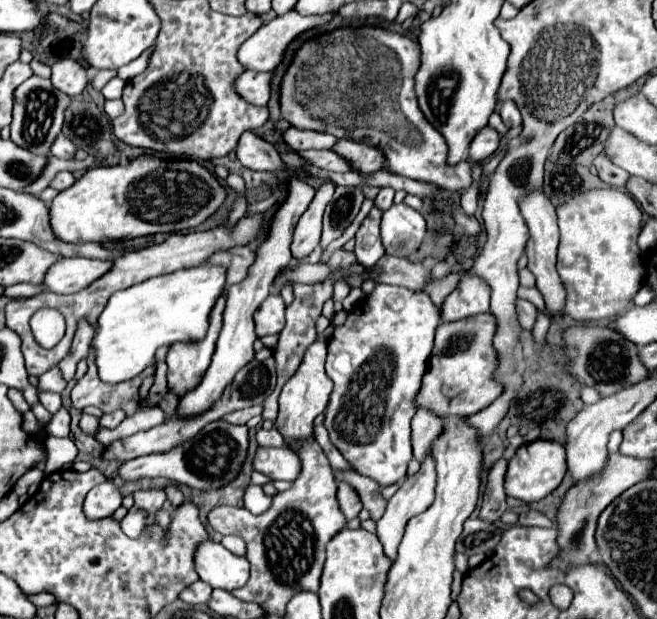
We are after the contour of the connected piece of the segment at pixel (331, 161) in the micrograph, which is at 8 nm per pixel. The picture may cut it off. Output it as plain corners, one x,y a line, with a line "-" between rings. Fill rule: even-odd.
300,151
300,155
306,161
310,161
312,165
316,165
320,169
326,169
326,171
338,171
338,173
352,171
352,165
334,151
306,151
306,153

